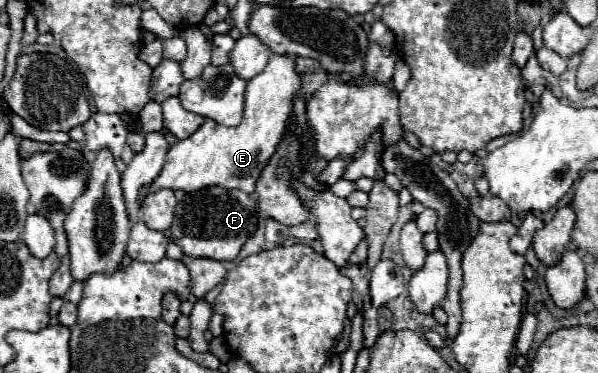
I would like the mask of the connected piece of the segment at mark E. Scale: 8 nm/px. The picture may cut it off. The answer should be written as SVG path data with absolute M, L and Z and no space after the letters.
M273 54L265 70L247 82L245 92L247 102L241 124L235 128L217 128L217 122L205 120L189 138L175 142L165 156L161 174L153 180L153 184L141 190L139 202L153 190L161 188L195 192L205 186L223 186L239 188L247 194L255 192L255 182L267 160L273 156L275 146L281 142L285 126L291 120L293 100L299 96L299 74L295 72L295 60L291 56Z

